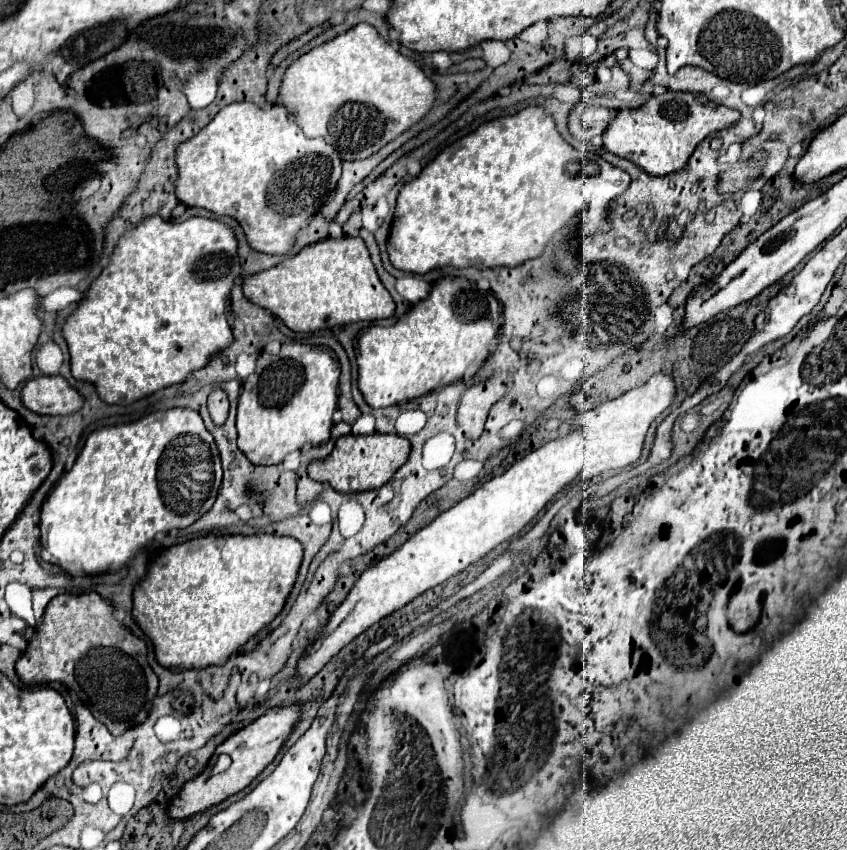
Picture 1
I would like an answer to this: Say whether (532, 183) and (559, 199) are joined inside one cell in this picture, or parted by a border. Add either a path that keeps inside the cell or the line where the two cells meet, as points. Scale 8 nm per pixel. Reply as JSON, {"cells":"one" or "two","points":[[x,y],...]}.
{"cells":"one","points":[[551,184]]}

